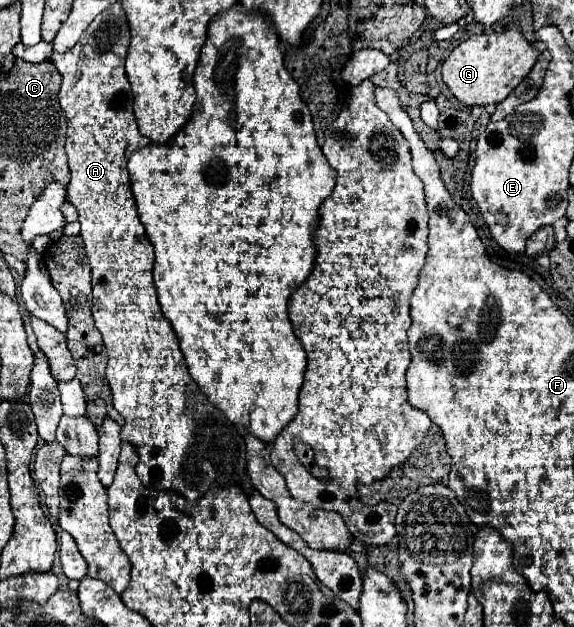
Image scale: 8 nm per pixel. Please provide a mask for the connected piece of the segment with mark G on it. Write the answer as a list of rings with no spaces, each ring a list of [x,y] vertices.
[[[509,26],[501,34],[481,34],[461,42],[443,62],[443,82],[465,106],[499,104],[527,76],[537,58],[539,52],[523,38],[519,28]]]

